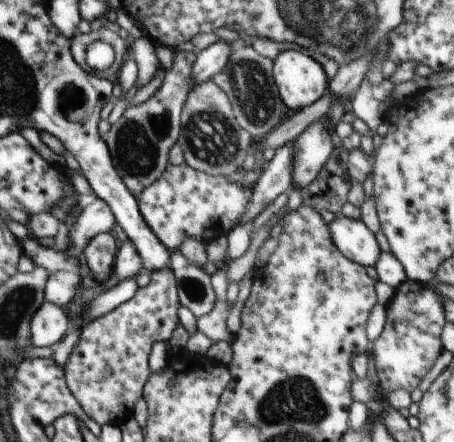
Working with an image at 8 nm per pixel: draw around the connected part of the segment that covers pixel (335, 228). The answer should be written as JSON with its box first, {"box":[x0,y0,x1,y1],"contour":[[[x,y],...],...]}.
{"box":[327,215,382,267],"contour":[[[338,215],[327,226],[332,243],[347,260],[364,267],[373,266],[378,261],[382,251],[375,234],[362,221]]]}

